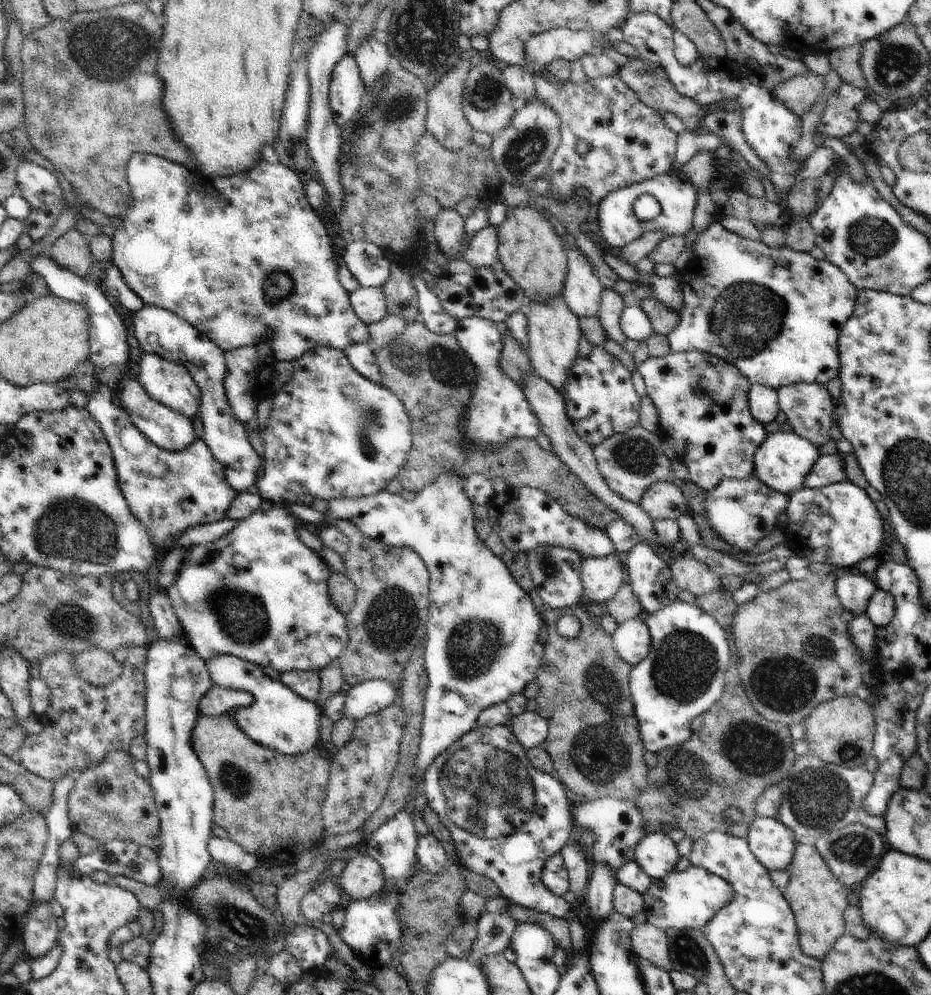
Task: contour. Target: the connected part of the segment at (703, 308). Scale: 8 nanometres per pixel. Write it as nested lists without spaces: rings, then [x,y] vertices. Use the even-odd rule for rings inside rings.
[[[717,219],[704,229],[698,238],[691,244],[693,256],[687,265],[680,271],[680,282],[684,292],[684,306],[680,310],[678,326],[667,334],[672,353],[686,352],[690,350],[702,350],[708,354],[718,356],[729,364],[734,364],[738,370],[750,380],[751,384],[760,384],[777,390],[782,386],[800,383],[827,384],[828,380],[834,380],[839,376],[840,357],[838,337],[844,323],[852,316],[856,304],[856,296],[859,290],[848,280],[848,277],[831,262],[826,259],[816,260],[810,253],[792,250],[786,245],[780,248],[766,246],[760,239],[752,240],[742,237],[727,230]]]

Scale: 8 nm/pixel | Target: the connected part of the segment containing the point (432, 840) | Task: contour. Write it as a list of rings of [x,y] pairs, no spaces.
[[[432,832],[419,834],[416,856],[420,869],[430,874],[442,874],[442,870],[450,864],[447,850]]]

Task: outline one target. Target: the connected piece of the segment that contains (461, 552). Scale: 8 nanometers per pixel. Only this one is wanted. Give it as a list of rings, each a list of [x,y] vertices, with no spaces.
[[[450,470],[446,474],[440,474],[411,501],[384,490],[372,496],[330,500],[323,513],[325,526],[348,520],[372,540],[414,549],[424,560],[430,574],[429,619],[424,640],[424,666],[428,682],[423,700],[421,741],[414,774],[416,782],[425,778],[426,770],[434,762],[434,758],[474,729],[482,710],[508,702],[510,698],[520,694],[526,684],[536,678],[544,658],[544,643],[539,641],[543,620],[529,594],[514,580],[501,558],[494,555],[476,534],[473,502],[466,496],[464,484],[466,478]]]

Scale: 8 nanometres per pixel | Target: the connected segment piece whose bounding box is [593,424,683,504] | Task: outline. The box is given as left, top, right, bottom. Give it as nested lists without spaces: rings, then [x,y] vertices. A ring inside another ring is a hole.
[[[638,424],[628,432],[615,434],[612,438],[604,440],[600,446],[593,448],[598,470],[614,494],[638,504],[648,488],[657,482],[671,482],[682,486],[683,481],[676,478],[672,472],[671,460],[662,451],[663,440],[659,432],[652,434]]]

